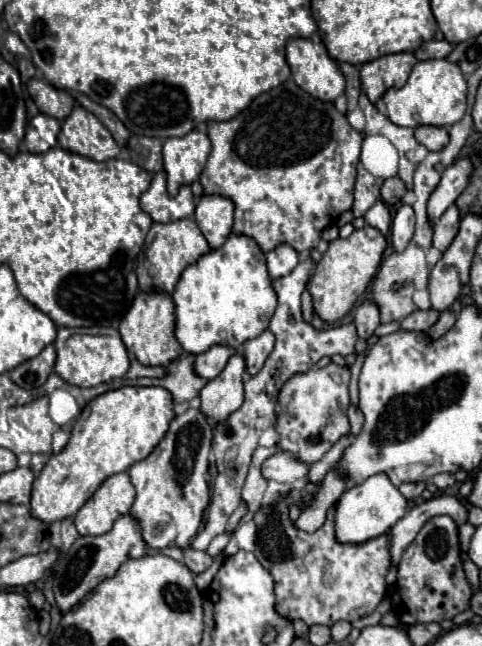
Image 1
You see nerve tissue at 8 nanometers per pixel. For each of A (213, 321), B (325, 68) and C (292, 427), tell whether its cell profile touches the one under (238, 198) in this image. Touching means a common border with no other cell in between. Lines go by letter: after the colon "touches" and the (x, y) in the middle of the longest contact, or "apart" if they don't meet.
A: touches (251, 237)
B: touches (309, 93)
C: apart

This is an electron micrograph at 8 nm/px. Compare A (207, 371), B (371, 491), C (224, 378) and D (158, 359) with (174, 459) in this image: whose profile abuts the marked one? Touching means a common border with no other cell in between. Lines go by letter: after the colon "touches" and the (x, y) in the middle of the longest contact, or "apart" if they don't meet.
A: apart
B: apart
C: touches (207, 417)
D: apart

